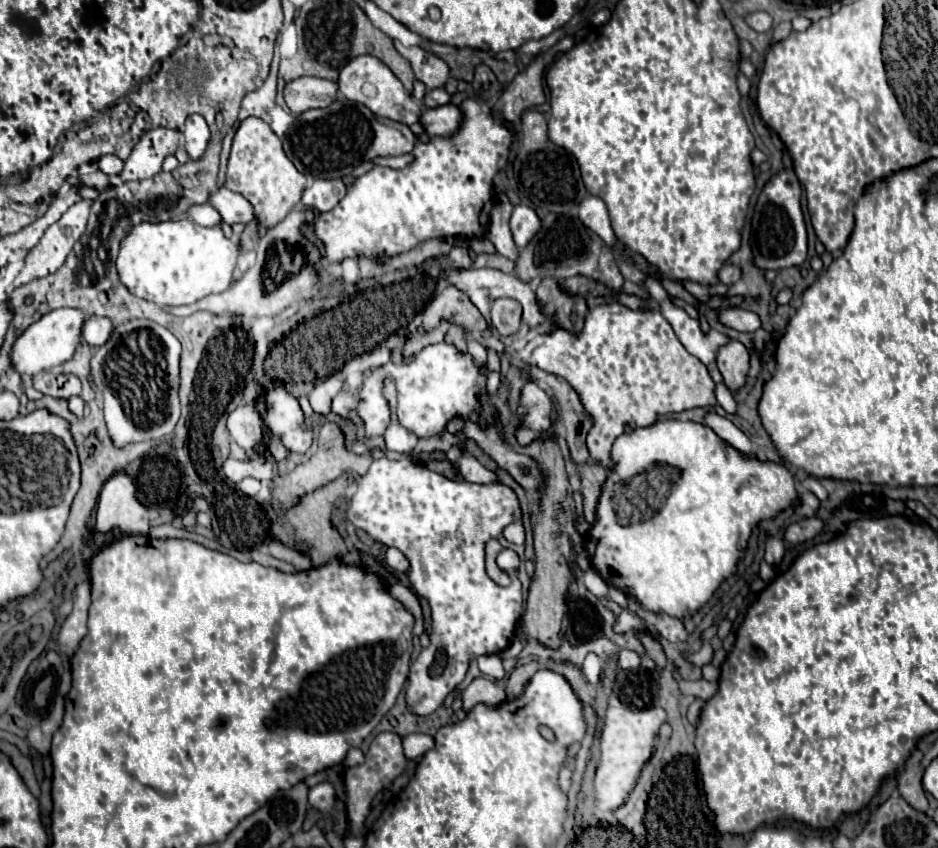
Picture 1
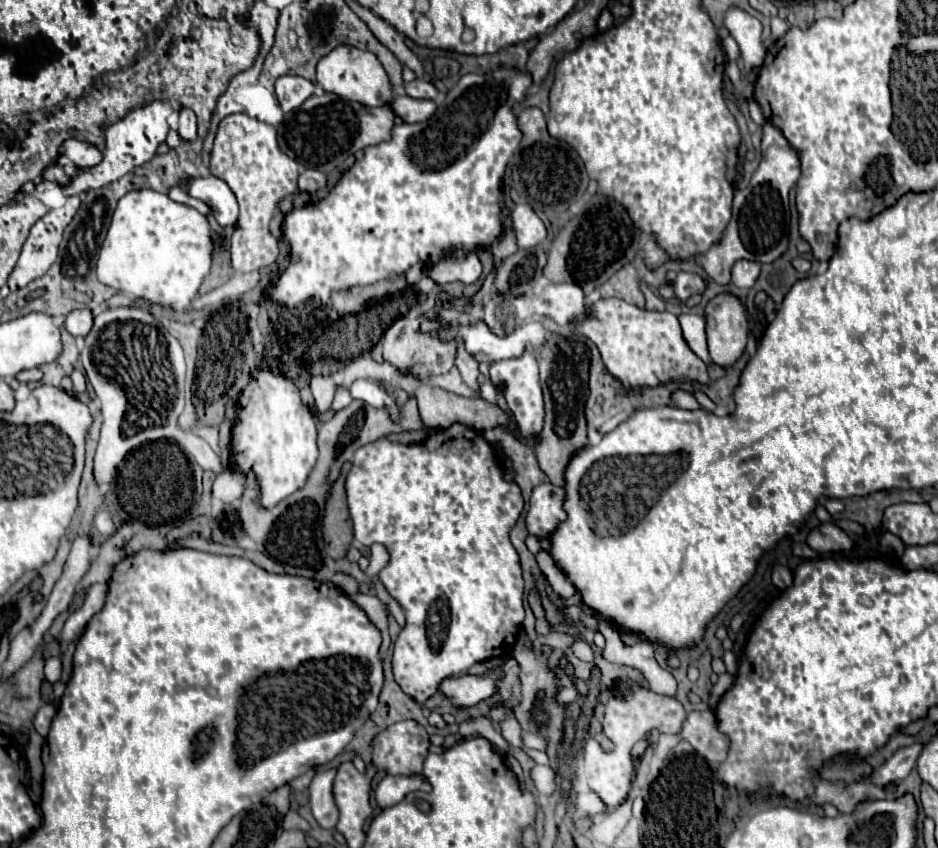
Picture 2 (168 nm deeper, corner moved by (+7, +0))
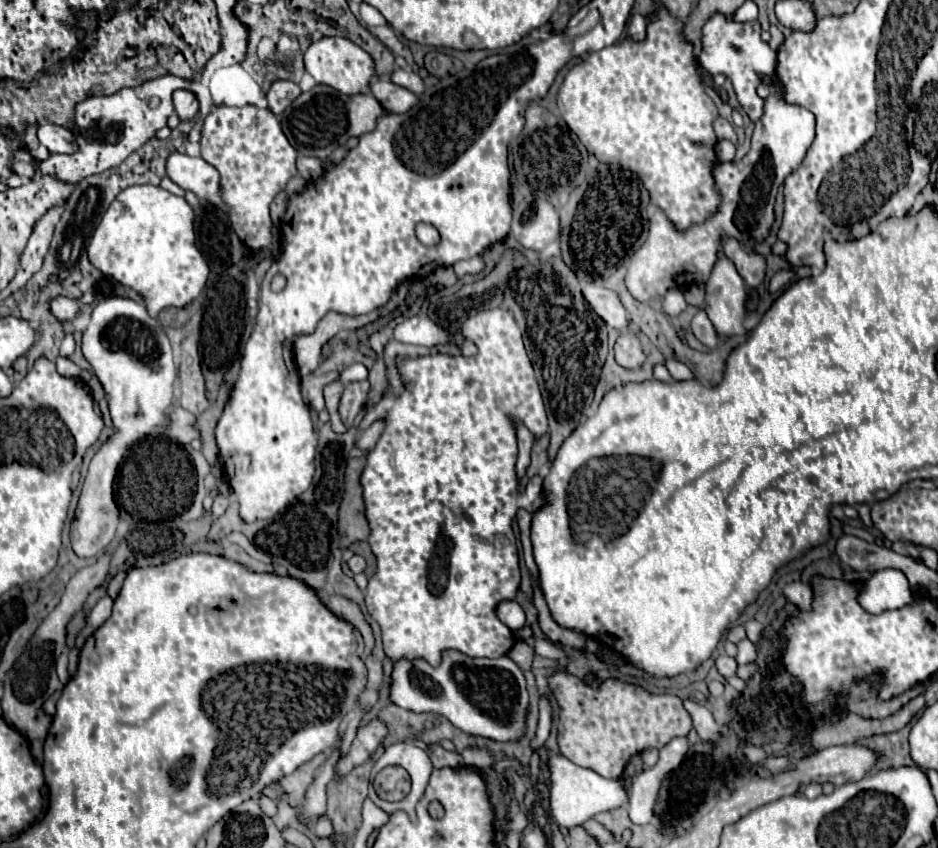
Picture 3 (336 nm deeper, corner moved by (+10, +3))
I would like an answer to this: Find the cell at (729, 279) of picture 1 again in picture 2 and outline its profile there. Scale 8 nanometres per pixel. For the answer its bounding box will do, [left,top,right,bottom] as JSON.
[673,272,707,302]

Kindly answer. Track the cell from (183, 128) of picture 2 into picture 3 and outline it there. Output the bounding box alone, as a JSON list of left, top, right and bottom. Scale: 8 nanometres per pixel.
[174,91,198,119]

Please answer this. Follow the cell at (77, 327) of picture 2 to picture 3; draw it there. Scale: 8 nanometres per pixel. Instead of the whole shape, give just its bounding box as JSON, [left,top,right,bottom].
[50,295,80,321]

